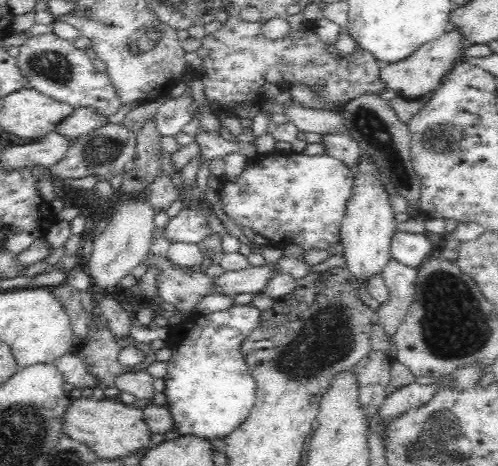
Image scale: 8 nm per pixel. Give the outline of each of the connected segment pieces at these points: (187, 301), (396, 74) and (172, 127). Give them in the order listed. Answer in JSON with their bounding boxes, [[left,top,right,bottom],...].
[[144,256,223,312],[379,30,463,100],[152,88,193,138]]

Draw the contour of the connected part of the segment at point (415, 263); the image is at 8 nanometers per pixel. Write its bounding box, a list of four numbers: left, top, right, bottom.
[390,229,434,269]

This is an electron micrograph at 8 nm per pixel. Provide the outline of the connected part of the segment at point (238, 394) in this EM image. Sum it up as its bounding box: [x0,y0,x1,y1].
[165,304,261,442]

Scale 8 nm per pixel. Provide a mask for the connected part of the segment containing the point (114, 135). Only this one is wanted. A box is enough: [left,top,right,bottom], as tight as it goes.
[48,122,136,182]

